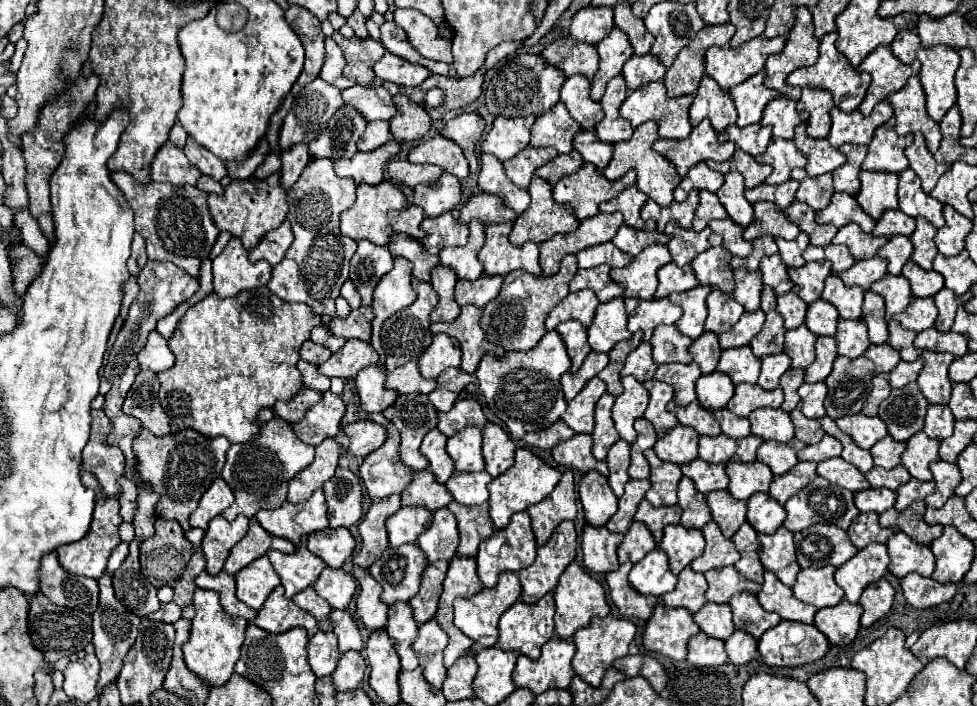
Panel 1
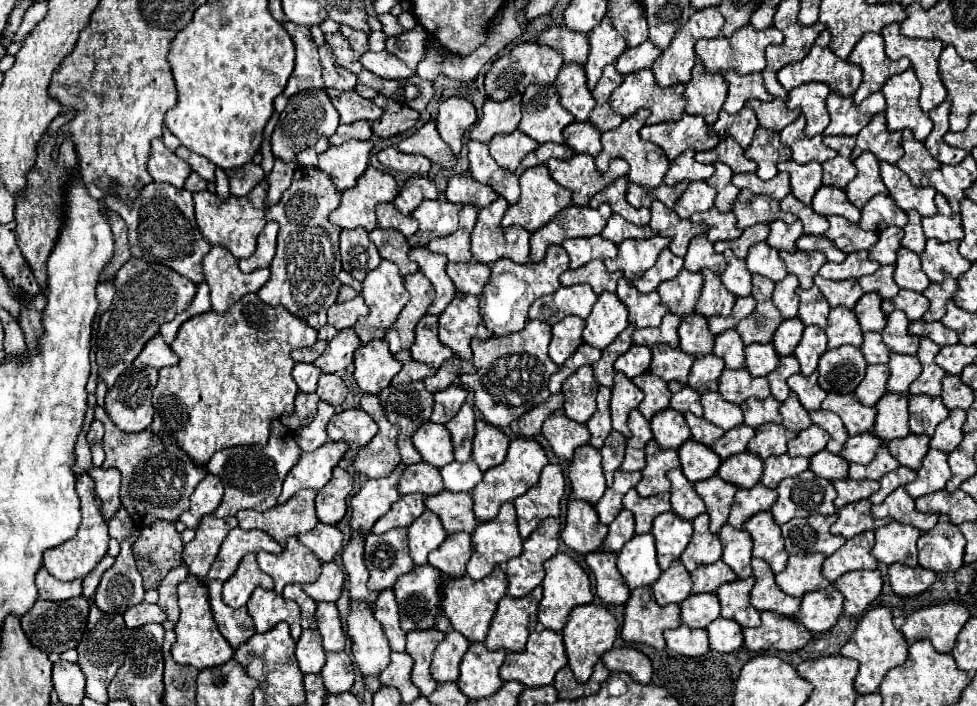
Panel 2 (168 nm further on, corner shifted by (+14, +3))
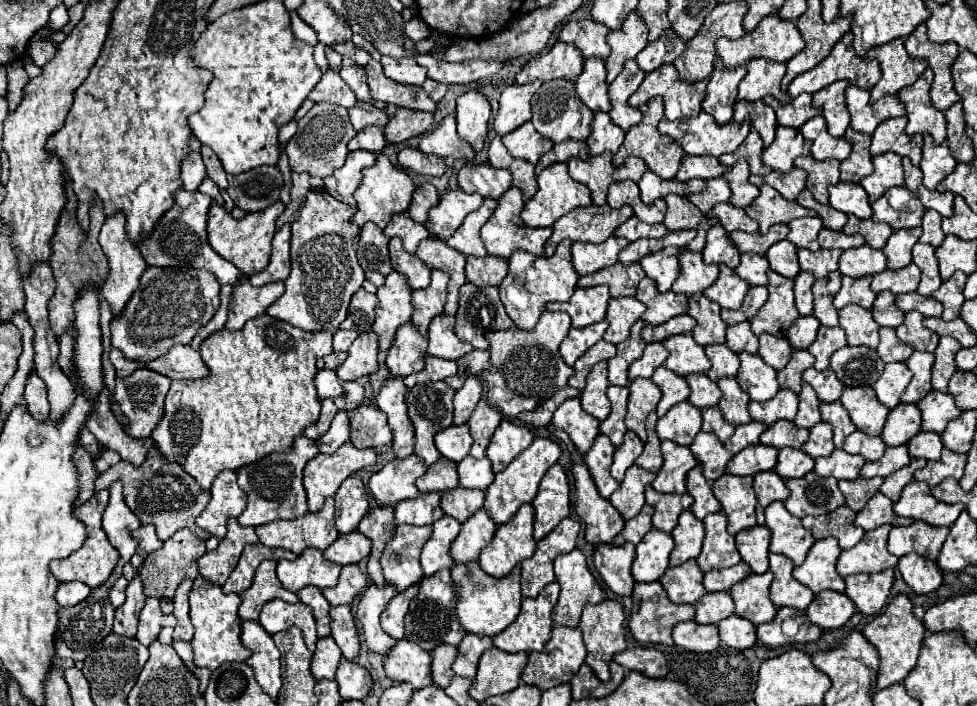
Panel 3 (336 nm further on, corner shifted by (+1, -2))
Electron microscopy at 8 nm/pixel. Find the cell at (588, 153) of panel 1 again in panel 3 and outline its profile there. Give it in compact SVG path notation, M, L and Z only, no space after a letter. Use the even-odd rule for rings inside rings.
M603 111L595 113L591 127L593 127L591 135L587 137L587 147L589 147L591 155L601 155L605 151L615 153L621 147L621 143L625 139L625 131L619 129L611 121L609 113L603 113Z

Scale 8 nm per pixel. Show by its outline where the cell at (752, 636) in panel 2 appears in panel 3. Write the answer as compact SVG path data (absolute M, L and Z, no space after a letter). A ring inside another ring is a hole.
M791 607L780 608L773 621L757 627L757 639L767 647L815 642L819 635L821 629L807 621L806 612Z

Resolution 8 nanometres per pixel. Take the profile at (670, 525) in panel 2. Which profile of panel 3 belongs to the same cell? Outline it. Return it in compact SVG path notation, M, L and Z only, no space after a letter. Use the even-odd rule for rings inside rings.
M689 509L681 513L679 523L671 535L675 539L675 547L671 551L669 567L679 567L687 559L699 557L701 541L705 537L705 527L703 527L703 521L697 519Z

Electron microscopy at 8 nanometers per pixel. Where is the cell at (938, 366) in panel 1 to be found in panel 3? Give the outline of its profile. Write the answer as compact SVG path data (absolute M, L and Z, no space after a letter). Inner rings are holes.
M941 337L937 349L935 349L935 365L933 365L933 389L947 393L947 383L951 375L957 371L955 365L955 353L961 349L959 341L953 337Z

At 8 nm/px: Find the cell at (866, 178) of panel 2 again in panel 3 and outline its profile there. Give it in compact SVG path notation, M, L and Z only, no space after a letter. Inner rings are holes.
M883 153L873 157L875 171L861 179L861 185L869 193L869 201L875 203L887 189L891 187L901 187L903 185L903 165L901 157L897 153Z

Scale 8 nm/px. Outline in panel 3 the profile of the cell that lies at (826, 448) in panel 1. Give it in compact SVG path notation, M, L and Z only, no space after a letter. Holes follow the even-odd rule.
M815 423L811 429L809 429L809 439L803 443L801 447L809 457L817 459L817 457L827 457L831 455L831 451L835 449L833 447L833 429L831 425L827 423Z

